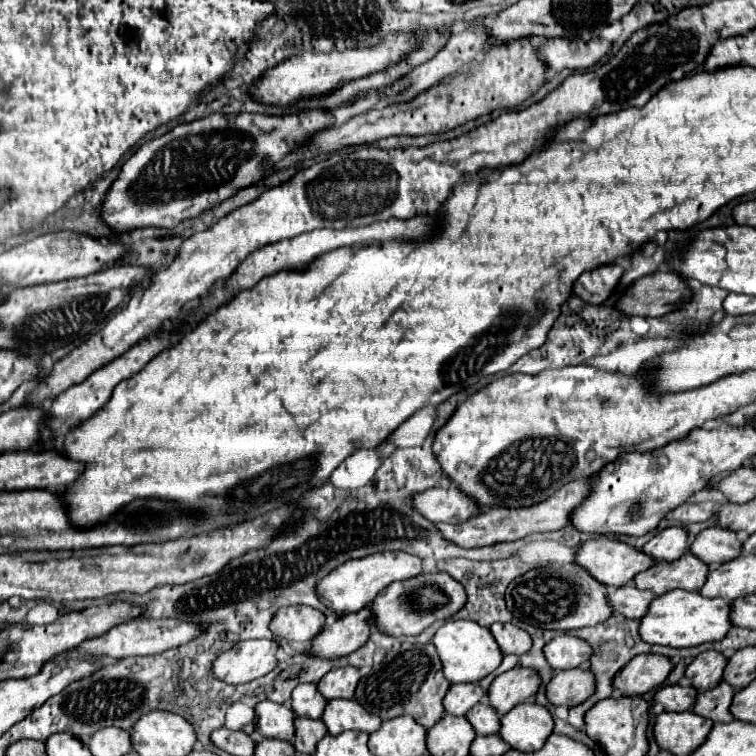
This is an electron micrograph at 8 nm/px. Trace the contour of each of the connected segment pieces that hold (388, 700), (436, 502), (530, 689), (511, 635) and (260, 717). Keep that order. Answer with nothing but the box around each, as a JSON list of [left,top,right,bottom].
[[355,643,451,729],[413,487,481,523],[487,667,541,715],[489,623,533,655],[255,701,295,741]]

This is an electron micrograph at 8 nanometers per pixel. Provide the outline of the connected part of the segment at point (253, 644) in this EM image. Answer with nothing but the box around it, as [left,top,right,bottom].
[213,639,279,685]

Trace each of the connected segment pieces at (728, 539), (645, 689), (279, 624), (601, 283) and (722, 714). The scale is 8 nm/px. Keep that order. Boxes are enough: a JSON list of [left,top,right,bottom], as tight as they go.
[[689,527,743,565],[613,655,675,695],[271,605,325,641],[573,263,623,305],[693,681,735,723]]

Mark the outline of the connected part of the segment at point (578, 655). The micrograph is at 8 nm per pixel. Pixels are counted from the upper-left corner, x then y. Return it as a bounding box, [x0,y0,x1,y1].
[545,635,593,669]

